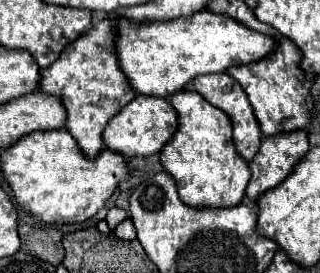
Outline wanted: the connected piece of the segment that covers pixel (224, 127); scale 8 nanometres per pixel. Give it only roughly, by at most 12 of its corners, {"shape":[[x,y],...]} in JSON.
{"shape":[[196,91],[170,99],[160,163],[190,207],[242,203],[230,117]]}

